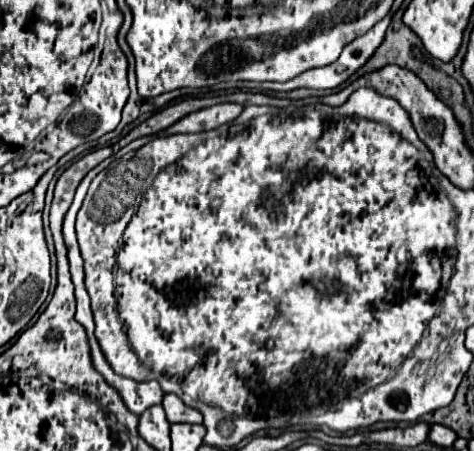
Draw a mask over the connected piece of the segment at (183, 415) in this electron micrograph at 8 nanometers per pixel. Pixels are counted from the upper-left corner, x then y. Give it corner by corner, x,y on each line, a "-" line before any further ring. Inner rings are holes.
166,393
166,395
164,395
162,407
164,407
166,417
168,417
170,423
202,423
200,411
184,405
182,399
178,399
178,397
172,395
172,393

